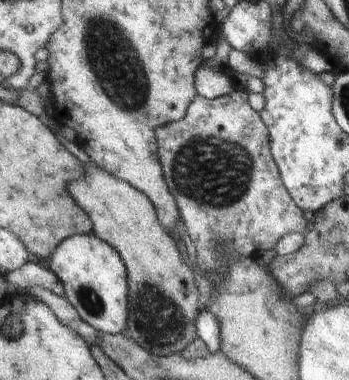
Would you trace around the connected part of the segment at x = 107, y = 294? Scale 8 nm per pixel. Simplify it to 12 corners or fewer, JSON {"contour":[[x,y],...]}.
{"contour":[[95,236],[67,238],[49,266],[99,333],[126,334],[127,272]]}

